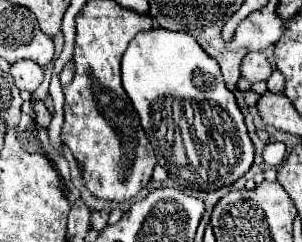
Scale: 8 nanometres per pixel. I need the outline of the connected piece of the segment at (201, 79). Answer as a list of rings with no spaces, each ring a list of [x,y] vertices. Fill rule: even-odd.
[[[151,29],[135,35],[123,55],[121,73],[123,73],[123,87],[141,119],[147,139],[153,145],[157,163],[169,173],[169,179],[173,179],[179,187],[197,189],[197,191],[215,191],[235,183],[251,169],[255,147],[247,133],[247,125],[235,101],[235,95],[227,89],[215,59],[209,59],[209,55],[199,47],[199,43],[189,33]]]

